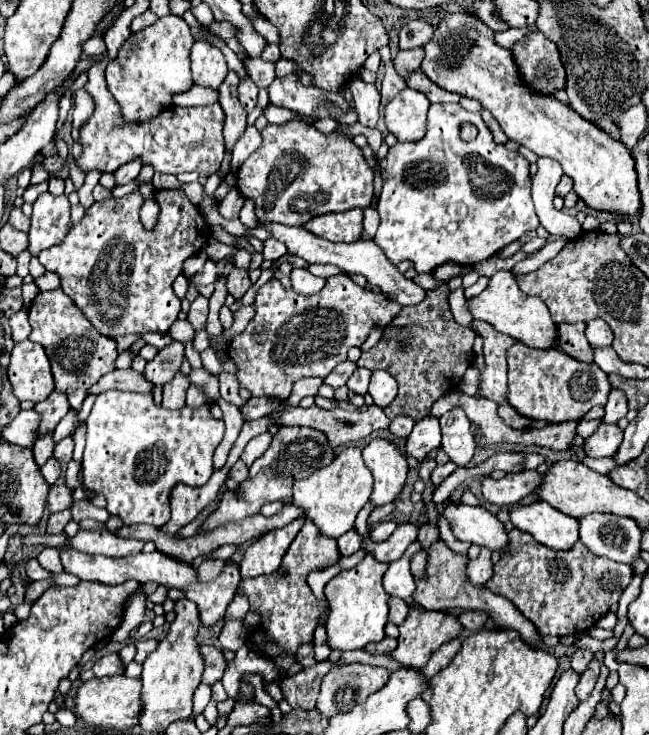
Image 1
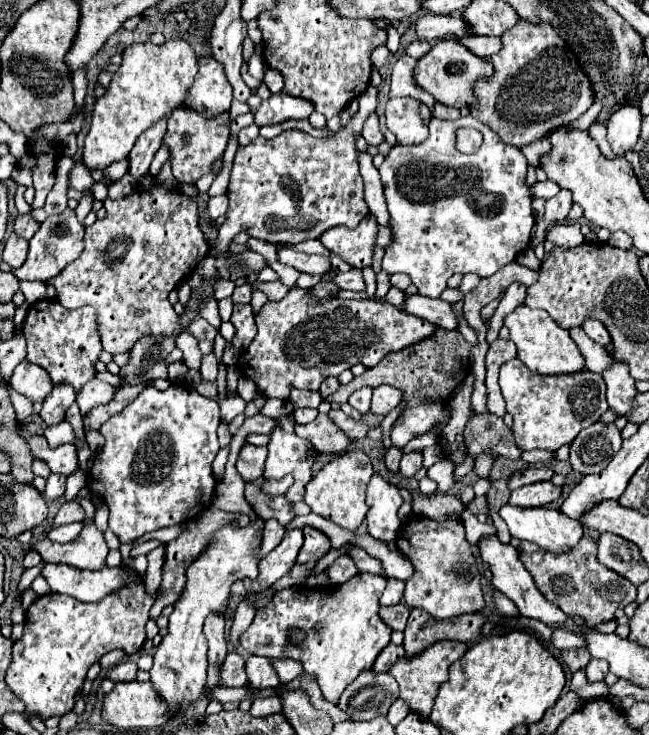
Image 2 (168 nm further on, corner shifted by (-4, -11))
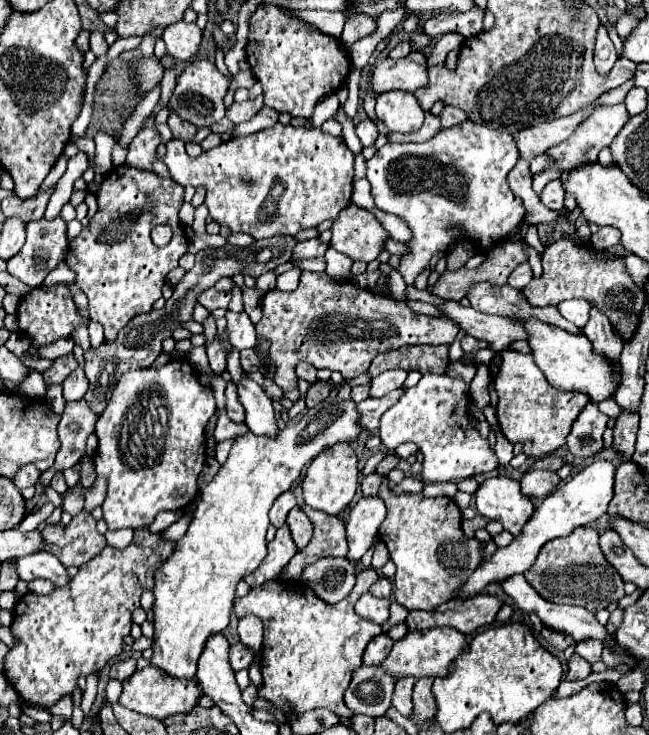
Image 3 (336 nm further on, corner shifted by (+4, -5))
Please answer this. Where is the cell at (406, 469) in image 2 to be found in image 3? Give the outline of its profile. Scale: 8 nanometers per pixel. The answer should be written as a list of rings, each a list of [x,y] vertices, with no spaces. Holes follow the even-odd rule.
[[[386,455],[382,461],[380,461],[380,465],[376,467],[376,471],[378,473],[388,473],[388,471],[392,471],[394,467],[398,467],[400,465],[400,457],[396,457],[396,455]]]

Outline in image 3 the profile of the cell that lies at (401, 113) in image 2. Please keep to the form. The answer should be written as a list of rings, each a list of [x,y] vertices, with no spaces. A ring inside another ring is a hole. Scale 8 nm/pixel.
[[[388,91],[376,97],[376,115],[390,129],[398,133],[412,133],[422,127],[424,111],[416,97],[408,91]]]

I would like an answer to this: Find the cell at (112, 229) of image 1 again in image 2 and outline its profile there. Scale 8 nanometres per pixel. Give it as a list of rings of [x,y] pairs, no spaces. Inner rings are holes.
[[[156,183],[144,191],[140,185],[136,189],[138,191],[132,191],[128,197],[108,197],[104,201],[106,217],[86,229],[82,255],[74,263],[64,267],[64,271],[60,271],[56,279],[48,281],[56,287],[58,301],[64,307],[76,309],[92,305],[98,311],[98,331],[102,337],[102,347],[110,355],[130,351],[132,343],[136,343],[136,339],[144,335],[168,335],[178,327],[178,315],[168,301],[168,293],[176,289],[180,279],[188,277],[196,269],[196,265],[210,253],[210,245],[198,229],[198,207],[192,197],[184,195],[178,189],[164,189]]]

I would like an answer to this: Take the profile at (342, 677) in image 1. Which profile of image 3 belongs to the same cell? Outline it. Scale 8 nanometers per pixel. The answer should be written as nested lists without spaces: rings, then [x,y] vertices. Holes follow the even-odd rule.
[[[362,665],[356,669],[350,687],[344,693],[344,703],[352,713],[380,717],[390,707],[394,693],[394,679],[382,671],[382,667]]]

